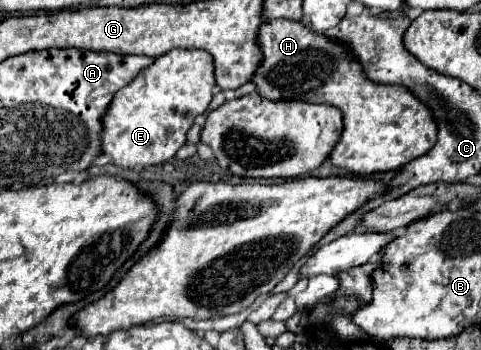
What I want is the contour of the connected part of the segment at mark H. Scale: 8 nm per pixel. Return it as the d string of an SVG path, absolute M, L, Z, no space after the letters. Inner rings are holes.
M288 19L266 21L258 31L258 47L264 57L250 79L258 95L270 101L298 99L326 103L342 111L344 131L328 157L330 165L368 177L398 171L434 145L438 129L434 129L434 119L426 105L410 97L400 85L368 85L354 57L336 41L314 33L308 25Z

